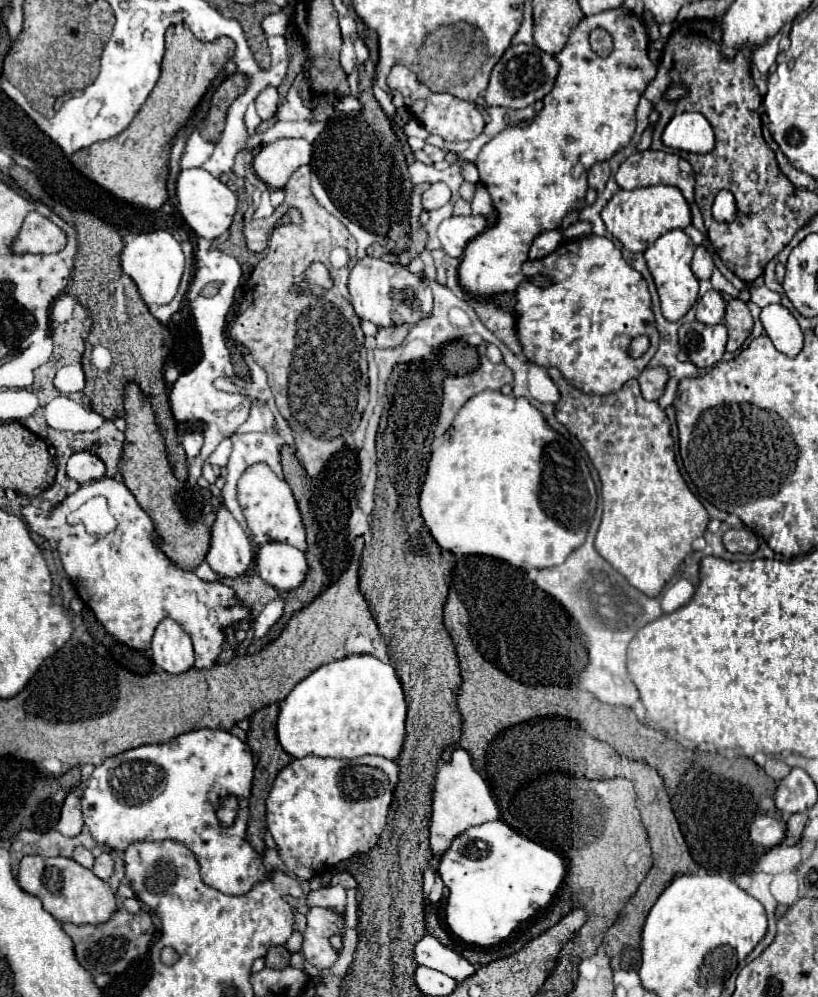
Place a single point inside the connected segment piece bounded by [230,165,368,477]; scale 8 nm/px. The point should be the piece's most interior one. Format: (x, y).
(312, 348)

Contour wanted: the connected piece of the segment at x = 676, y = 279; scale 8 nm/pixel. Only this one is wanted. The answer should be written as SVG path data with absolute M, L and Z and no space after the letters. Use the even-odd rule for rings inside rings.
M672 229L672 231L664 233L662 237L658 237L656 243L650 245L646 249L646 253L644 253L648 269L650 269L652 277L654 277L656 287L658 287L658 295L660 295L660 303L662 303L662 315L668 321L682 319L690 311L690 307L696 303L698 279L694 277L694 273L690 269L692 255L694 255L694 243L680 229Z

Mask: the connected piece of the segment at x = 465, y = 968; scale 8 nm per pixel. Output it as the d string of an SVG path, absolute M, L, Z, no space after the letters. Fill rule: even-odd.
M424 935L416 943L414 955L416 955L418 965L424 965L424 967L430 967L430 969L442 971L448 977L452 977L454 981L464 981L466 977L470 977L476 971L476 967L472 963L468 963L464 957L460 957L452 949L444 947L432 935Z

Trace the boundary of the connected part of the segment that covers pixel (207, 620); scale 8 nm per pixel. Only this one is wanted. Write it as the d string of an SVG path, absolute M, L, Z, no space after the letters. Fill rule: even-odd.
M104 479L90 481L80 485L76 493L66 495L50 513L34 505L24 505L22 517L34 533L56 541L64 571L70 575L70 581L74 589L78 589L82 601L90 605L106 631L128 647L140 651L149 649L154 629L162 619L170 617L192 637L196 669L208 669L222 650L224 627L232 621L244 621L252 613L248 605L238 601L232 587L222 581L202 581L194 571L176 567L158 549L152 537L156 535L152 519L142 511L124 483ZM96 495L104 495L108 499L108 511L114 511L118 521L116 529L106 537L90 535L82 523L70 525L66 519L74 509Z

